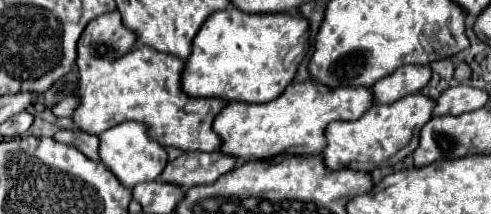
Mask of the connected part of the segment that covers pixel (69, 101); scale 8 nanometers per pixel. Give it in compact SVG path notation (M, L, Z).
M65 94L61 100L57 100L57 104L53 104L49 110L57 116L57 118L69 118L73 114L73 110L77 108L79 100L73 94Z

